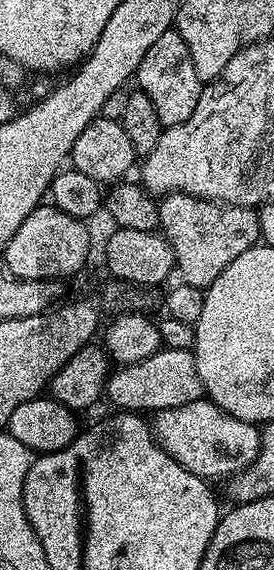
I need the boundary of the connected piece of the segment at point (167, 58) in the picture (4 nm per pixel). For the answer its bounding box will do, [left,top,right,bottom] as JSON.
[135,28,202,126]

